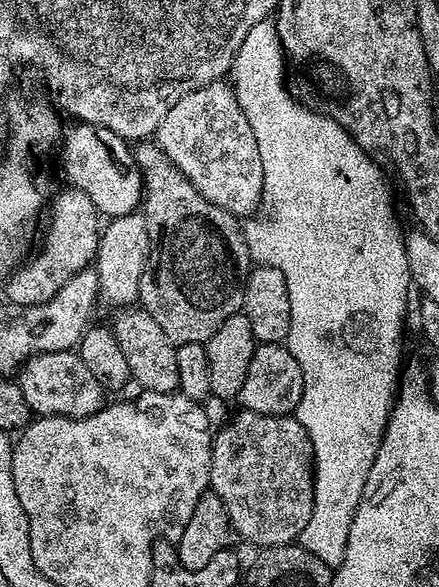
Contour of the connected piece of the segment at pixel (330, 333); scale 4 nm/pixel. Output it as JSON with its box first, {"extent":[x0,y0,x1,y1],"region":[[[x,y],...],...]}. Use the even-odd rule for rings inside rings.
{"extent":[230,19,412,567],"region":[[[265,19],[260,21],[254,27],[250,27],[250,32],[246,34],[246,39],[242,39],[242,47],[238,47],[236,57],[232,61],[230,70],[230,84],[234,95],[238,99],[238,107],[242,107],[242,115],[246,115],[246,123],[250,125],[254,133],[254,143],[258,145],[258,159],[262,165],[262,187],[264,188],[264,196],[262,204],[255,215],[249,216],[243,222],[244,242],[248,248],[248,253],[252,256],[253,262],[260,265],[272,265],[278,271],[282,271],[282,275],[286,279],[286,295],[290,295],[290,331],[288,332],[288,340],[286,342],[290,355],[294,355],[294,359],[298,359],[298,367],[302,367],[302,399],[298,403],[295,411],[296,420],[302,423],[302,427],[306,427],[306,435],[310,435],[310,443],[312,444],[312,478],[314,479],[314,511],[310,511],[310,523],[306,523],[306,527],[302,527],[298,544],[306,551],[310,551],[310,555],[314,555],[318,559],[322,559],[322,563],[326,563],[330,567],[335,567],[342,563],[342,555],[346,555],[346,539],[350,539],[350,523],[354,523],[354,511],[358,507],[358,503],[362,499],[362,487],[366,483],[366,475],[370,475],[370,467],[374,467],[374,455],[378,455],[378,447],[382,441],[384,434],[384,424],[388,421],[388,416],[392,414],[392,406],[398,397],[398,378],[402,372],[402,364],[400,365],[400,340],[404,337],[404,312],[408,309],[408,289],[412,285],[412,276],[408,274],[408,260],[406,259],[406,251],[402,240],[402,232],[396,226],[396,213],[392,210],[392,193],[388,190],[386,182],[380,178],[379,169],[371,162],[373,161],[369,154],[359,149],[356,140],[345,131],[337,121],[328,116],[323,111],[317,111],[315,108],[309,107],[307,104],[299,105],[294,98],[288,94],[288,89],[284,86],[284,69],[286,73],[286,58],[284,56],[284,48],[280,45],[280,40],[276,34],[276,26],[271,20]]]}

